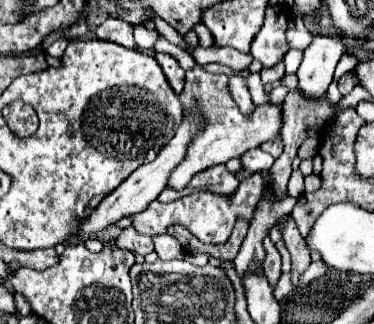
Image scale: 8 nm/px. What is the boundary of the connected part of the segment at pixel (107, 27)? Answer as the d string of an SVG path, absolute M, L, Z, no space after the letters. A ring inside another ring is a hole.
M108 17L98 29L96 29L96 35L98 39L104 39L104 41L112 41L112 43L118 43L126 49L138 49L138 45L134 43L132 39L132 25L122 21L122 19L116 19L116 17Z

